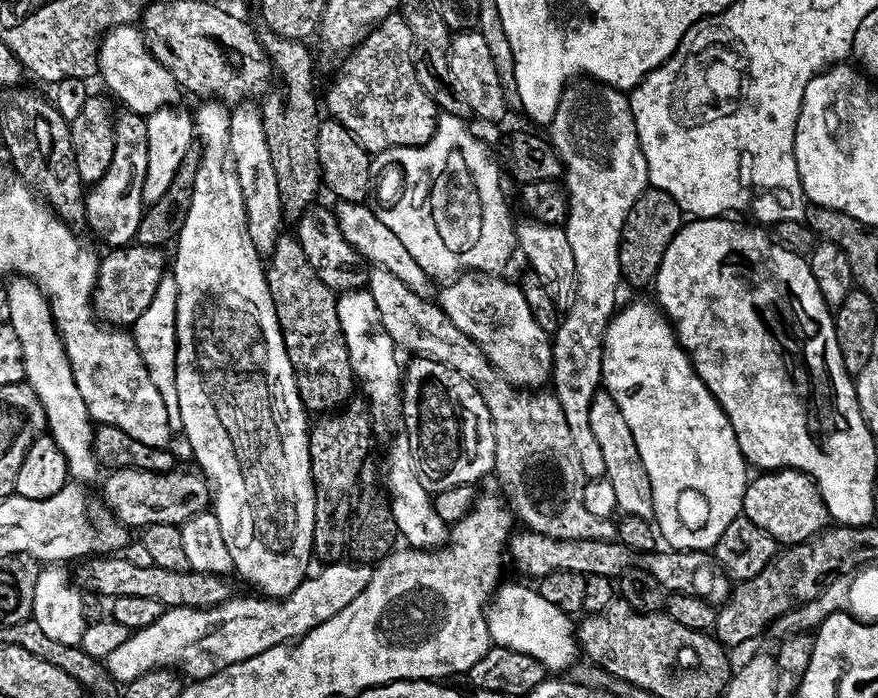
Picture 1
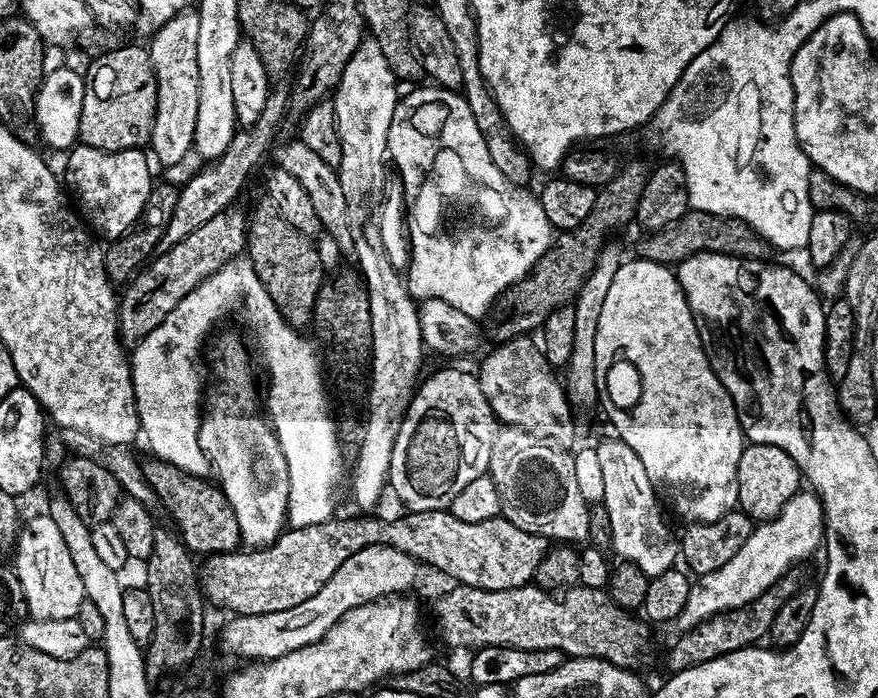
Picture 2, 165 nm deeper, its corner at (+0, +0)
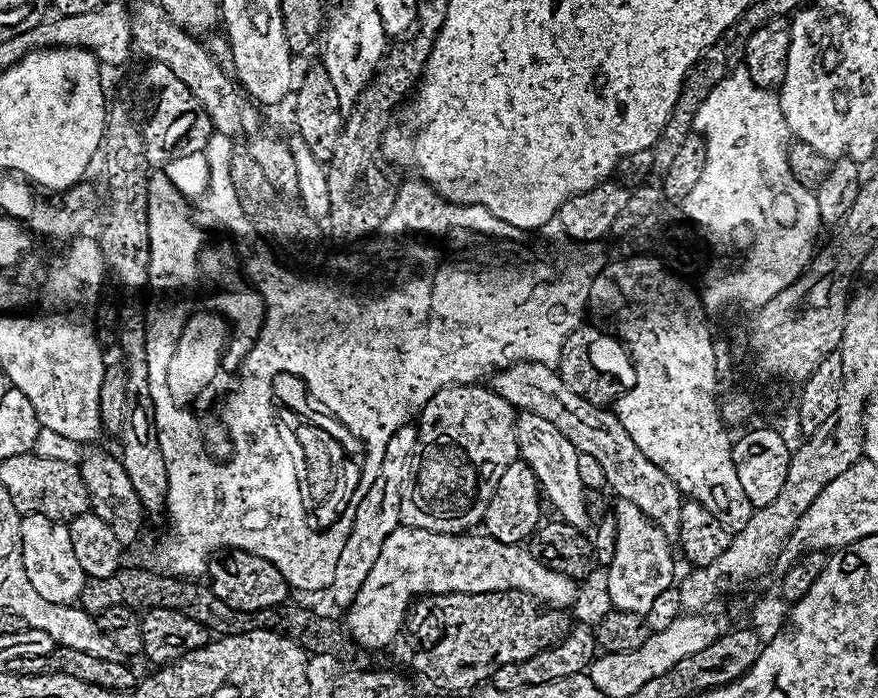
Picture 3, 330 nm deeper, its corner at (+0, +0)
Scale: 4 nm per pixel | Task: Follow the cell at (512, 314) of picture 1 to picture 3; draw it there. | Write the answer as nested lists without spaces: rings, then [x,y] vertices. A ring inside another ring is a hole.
[[[521,411],[516,417],[516,451],[519,459],[527,462],[530,470],[534,470],[543,499],[547,503],[549,500],[556,511],[553,513],[565,524],[588,524],[590,519],[584,501],[586,489],[582,478],[578,478],[578,452],[570,438],[566,438],[566,434],[562,434],[562,430],[558,430],[552,422],[546,422],[546,418]]]

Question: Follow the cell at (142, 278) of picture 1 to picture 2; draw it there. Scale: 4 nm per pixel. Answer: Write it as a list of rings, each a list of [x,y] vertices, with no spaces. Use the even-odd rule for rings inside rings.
[[[275,83],[269,89],[262,113],[255,122],[236,132],[219,159],[201,167],[190,179],[185,180],[179,189],[180,197],[176,203],[177,208],[164,228],[162,244],[165,249],[170,249],[179,240],[184,240],[186,234],[190,234],[196,228],[201,228],[208,219],[225,211],[235,201],[232,199],[241,192],[249,174],[253,172],[266,152],[269,153],[272,146],[270,142],[273,140],[285,112],[287,114],[289,111],[290,105],[291,87],[287,83],[285,85]]]

